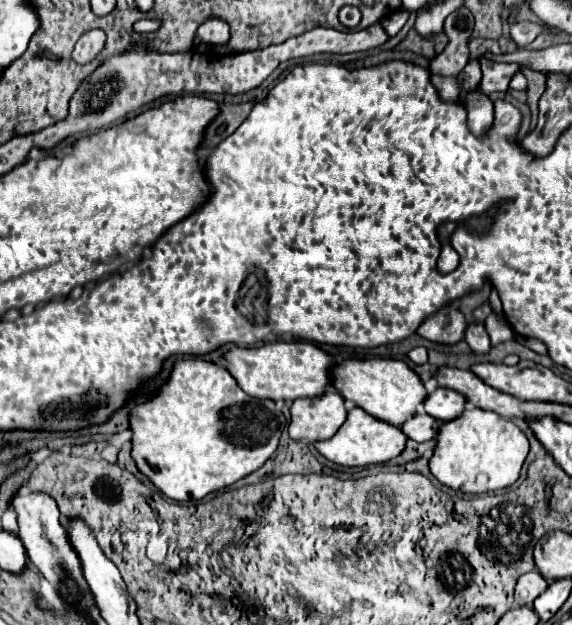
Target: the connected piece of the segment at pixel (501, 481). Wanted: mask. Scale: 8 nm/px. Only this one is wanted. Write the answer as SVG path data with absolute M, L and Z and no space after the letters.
M466 408L464 416L458 416L456 420L450 420L448 424L440 426L438 446L434 450L434 456L430 458L430 472L444 486L452 490L462 490L466 494L484 494L484 492L508 488L520 478L520 470L528 456L528 448L530 448L528 438L514 422L502 420L498 414L482 410L482 408Z

